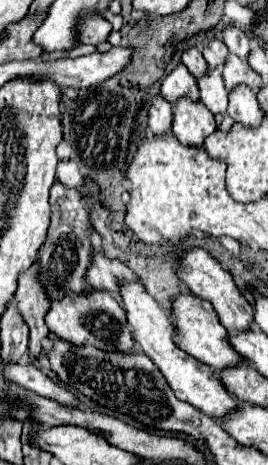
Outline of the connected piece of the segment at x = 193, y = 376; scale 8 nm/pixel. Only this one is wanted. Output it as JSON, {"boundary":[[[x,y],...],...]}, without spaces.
{"boundary":[[[120,281],[120,301],[126,311],[126,321],[132,329],[132,337],[136,345],[156,363],[156,367],[162,371],[170,387],[174,389],[176,397],[180,401],[186,401],[200,409],[202,413],[210,415],[212,419],[222,419],[230,409],[236,409],[236,399],[228,395],[226,387],[222,387],[218,375],[208,365],[192,359],[188,353],[180,351],[172,343],[172,323],[162,305],[158,305],[146,291],[146,287],[140,281]]]}

